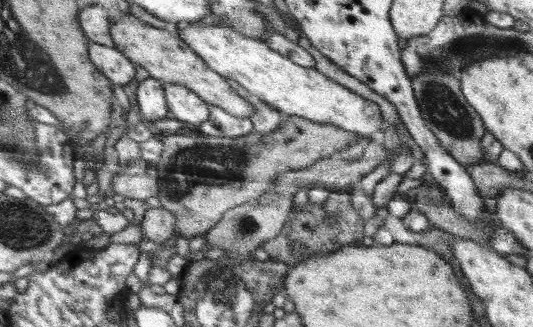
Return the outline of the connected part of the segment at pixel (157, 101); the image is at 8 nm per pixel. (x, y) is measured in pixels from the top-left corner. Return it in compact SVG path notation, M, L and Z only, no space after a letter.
M151 77L139 82L137 101L143 119L154 122L167 117L169 108L163 84L160 80Z

